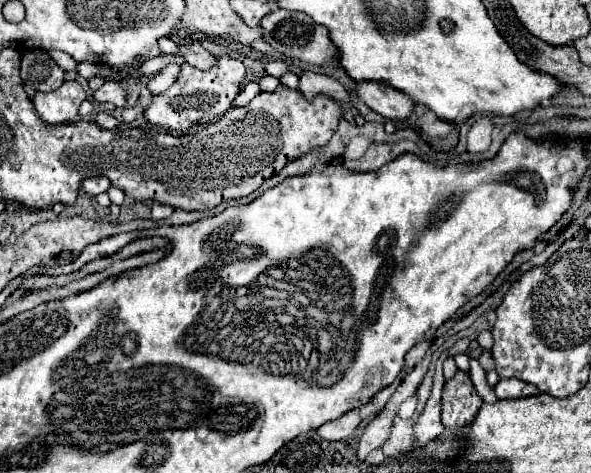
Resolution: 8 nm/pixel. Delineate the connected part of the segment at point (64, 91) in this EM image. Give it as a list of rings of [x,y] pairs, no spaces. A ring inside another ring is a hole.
[[[64,81],[56,91],[36,93],[32,103],[46,123],[60,125],[76,119],[78,107],[84,99],[88,99],[88,93],[78,81]]]

